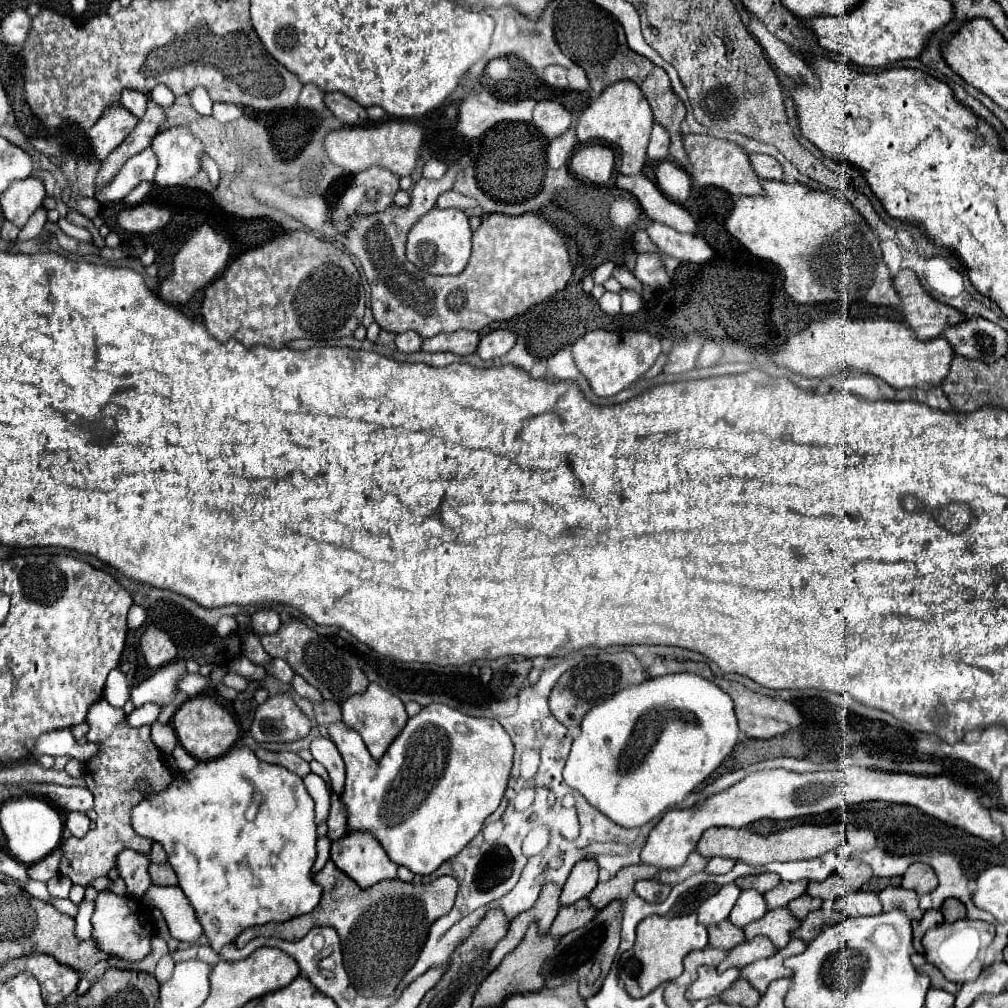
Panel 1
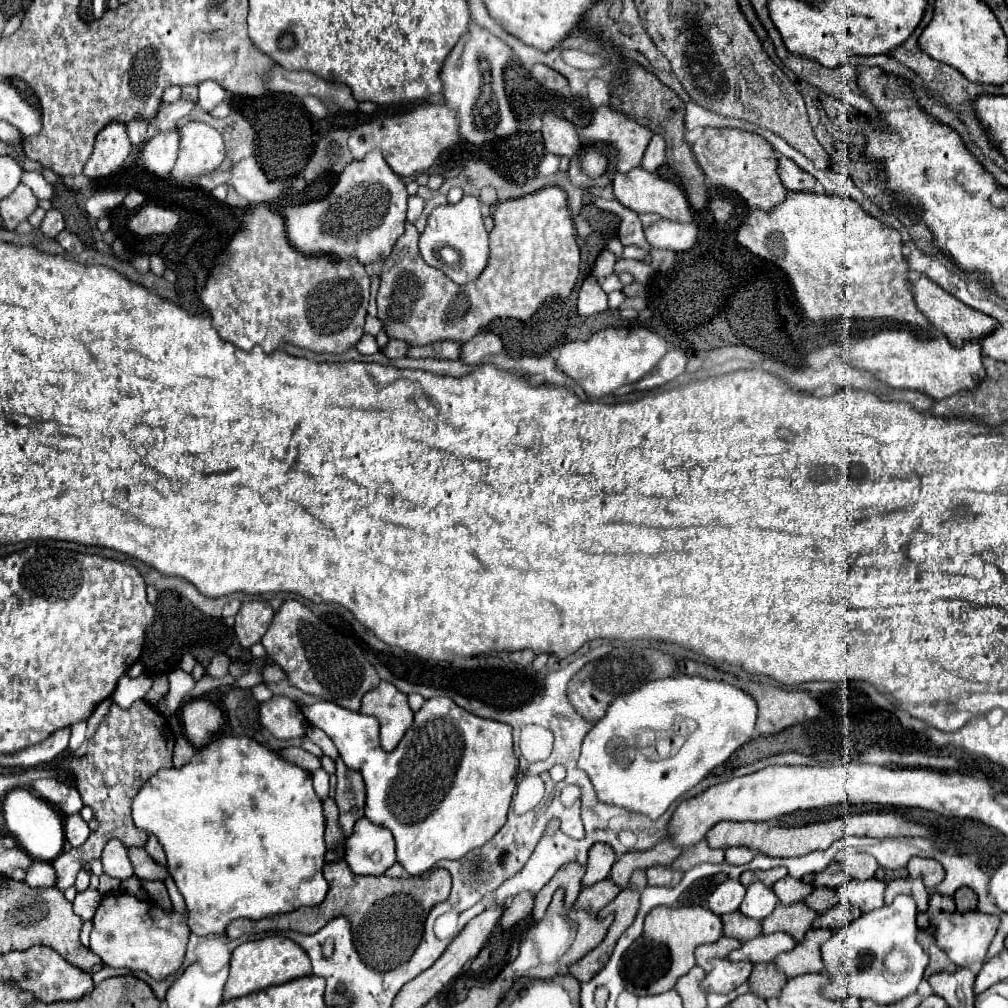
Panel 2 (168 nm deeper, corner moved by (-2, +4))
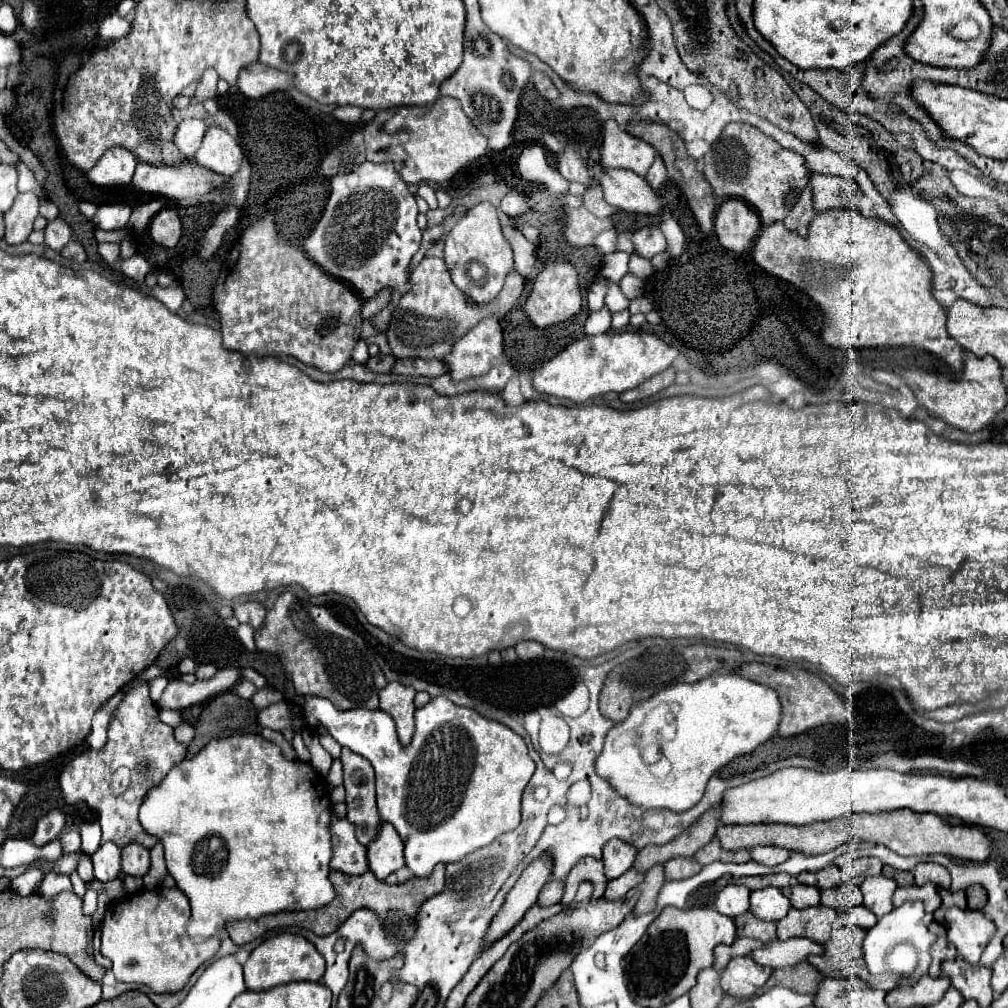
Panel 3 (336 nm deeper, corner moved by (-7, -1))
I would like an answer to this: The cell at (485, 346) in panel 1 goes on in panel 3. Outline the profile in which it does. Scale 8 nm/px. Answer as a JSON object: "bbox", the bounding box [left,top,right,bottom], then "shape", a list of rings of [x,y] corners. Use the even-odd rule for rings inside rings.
{"bbox":[444,315,502,381],"shape":[[[496,315],[478,321],[468,333],[454,341],[452,351],[444,355],[452,381],[464,381],[488,373],[492,359],[502,357],[502,331]]]}

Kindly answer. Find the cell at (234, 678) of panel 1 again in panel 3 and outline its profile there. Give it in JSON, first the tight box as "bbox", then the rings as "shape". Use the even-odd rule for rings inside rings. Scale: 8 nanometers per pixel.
{"bbox":[320,735,342,759],"shape":[[[322,735],[320,737],[320,745],[334,757],[334,759],[338,759],[340,757],[340,751],[342,751],[342,747],[338,745],[338,741],[334,741],[330,735]]]}

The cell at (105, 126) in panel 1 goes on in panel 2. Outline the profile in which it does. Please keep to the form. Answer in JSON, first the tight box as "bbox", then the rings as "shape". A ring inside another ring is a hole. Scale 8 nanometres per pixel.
{"bbox":[83,120,131,178],"shape":[[[113,120],[97,134],[93,154],[85,164],[83,174],[89,178],[105,178],[113,174],[123,166],[125,158],[129,156],[129,150],[131,150],[131,142],[125,124]]]}

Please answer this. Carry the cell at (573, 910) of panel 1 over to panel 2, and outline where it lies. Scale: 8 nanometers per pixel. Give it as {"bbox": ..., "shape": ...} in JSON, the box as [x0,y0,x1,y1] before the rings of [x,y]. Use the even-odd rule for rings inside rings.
{"bbox":[573,880,619,914],"shape":[[[611,880],[597,882],[589,888],[583,888],[575,900],[573,910],[585,910],[589,914],[597,914],[601,908],[605,908],[615,896],[619,894],[619,888],[611,884]]]}

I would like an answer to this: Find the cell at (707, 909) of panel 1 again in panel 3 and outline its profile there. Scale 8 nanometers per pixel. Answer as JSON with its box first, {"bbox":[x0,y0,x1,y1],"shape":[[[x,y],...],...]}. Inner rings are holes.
{"bbox":[716,885,750,917],"shape":[[[726,885],[716,899],[716,911],[728,917],[742,915],[750,909],[750,891],[744,885]]]}

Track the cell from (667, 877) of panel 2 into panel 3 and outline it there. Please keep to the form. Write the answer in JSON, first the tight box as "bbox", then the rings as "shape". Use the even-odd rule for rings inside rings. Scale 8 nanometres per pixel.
{"bbox":[664,857,702,881],"shape":[[[674,857],[664,865],[664,869],[666,869],[666,879],[672,881],[672,879],[686,879],[700,873],[702,865],[698,865],[694,857]]]}

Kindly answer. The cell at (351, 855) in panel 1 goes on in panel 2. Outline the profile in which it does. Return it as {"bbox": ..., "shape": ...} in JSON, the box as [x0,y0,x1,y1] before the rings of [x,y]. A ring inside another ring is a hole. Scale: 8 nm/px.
{"bbox":[345,818,395,874],"shape":[[[361,818],[355,822],[353,834],[345,838],[345,860],[355,874],[385,874],[395,864],[395,838],[387,828],[375,826],[371,820]]]}

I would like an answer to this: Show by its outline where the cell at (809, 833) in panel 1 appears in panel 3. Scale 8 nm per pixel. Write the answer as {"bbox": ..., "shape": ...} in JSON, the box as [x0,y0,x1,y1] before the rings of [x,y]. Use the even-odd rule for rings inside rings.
{"bbox":[716,809,992,861],"shape":[[[898,809],[894,813],[866,813],[850,815],[838,821],[810,823],[810,825],[720,825],[716,837],[724,849],[754,849],[758,845],[778,845],[800,853],[824,853],[850,839],[866,843],[882,843],[902,855],[934,855],[944,853],[966,861],[986,861],[992,853],[992,837],[978,827],[948,825],[944,819],[932,813],[914,813],[910,809]]]}

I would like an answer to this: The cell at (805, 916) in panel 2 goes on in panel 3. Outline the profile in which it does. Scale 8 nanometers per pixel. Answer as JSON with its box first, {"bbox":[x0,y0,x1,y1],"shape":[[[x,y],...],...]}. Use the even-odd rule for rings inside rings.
{"bbox":[778,907,838,943],"shape":[[[808,907],[808,909],[790,909],[790,913],[778,921],[778,939],[790,937],[808,937],[816,943],[826,943],[832,931],[838,927],[838,913],[830,907]]]}

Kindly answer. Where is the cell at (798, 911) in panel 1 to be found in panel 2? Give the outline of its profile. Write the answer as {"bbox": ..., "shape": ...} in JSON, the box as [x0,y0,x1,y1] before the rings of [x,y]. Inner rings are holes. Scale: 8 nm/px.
{"bbox":[803,888,839,912],"shape":[[[813,888],[813,892],[803,900],[811,910],[815,912],[825,912],[827,908],[833,908],[839,902],[839,896],[831,888]]]}

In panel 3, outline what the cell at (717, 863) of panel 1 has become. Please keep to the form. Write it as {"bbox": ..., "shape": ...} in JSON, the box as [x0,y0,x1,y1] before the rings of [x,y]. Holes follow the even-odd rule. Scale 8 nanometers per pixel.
{"bbox":[752,845,792,865],"shape":[[[758,845],[752,849],[752,859],[760,861],[762,865],[780,865],[782,861],[786,861],[792,855],[790,849],[784,847],[774,847],[774,845]]]}

